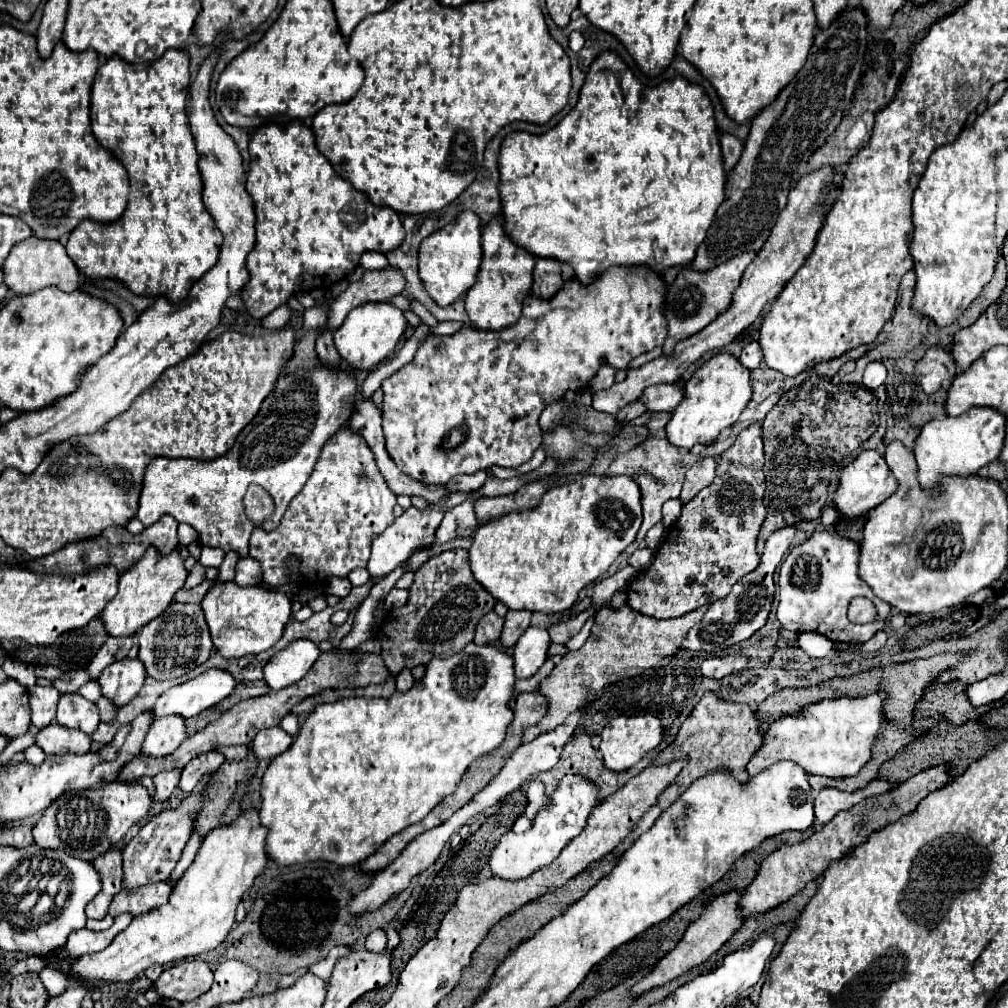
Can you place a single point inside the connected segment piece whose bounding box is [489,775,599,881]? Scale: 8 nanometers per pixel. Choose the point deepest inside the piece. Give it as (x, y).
(518, 854)

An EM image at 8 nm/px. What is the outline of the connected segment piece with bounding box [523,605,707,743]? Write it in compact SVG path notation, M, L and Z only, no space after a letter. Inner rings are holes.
M623 605L621 609L601 607L595 615L595 623L593 623L589 641L579 651L567 653L561 659L561 663L555 665L551 675L539 683L537 691L543 691L543 697L547 697L549 709L547 709L547 715L535 727L529 727L527 731L523 731L525 743L535 739L537 735L561 725L565 721L565 717L569 713L573 713L575 709L579 709L581 705L585 705L587 699L589 701L595 699L595 695L605 685L617 683L631 675L639 675L647 667L653 667L655 661L675 655L677 647L683 643L689 629L701 621L705 611L707 611L707 607L699 607L677 619L653 619L653 617L645 617L645 615L629 609L627 605ZM607 645L611 645L611 655L605 655L601 651L601 647L607 647Z

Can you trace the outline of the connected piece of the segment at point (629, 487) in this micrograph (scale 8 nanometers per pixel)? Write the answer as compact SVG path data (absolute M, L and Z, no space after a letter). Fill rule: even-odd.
M581 475L577 481L569 481L549 489L537 509L511 513L481 525L473 535L469 549L469 567L475 581L483 585L497 601L507 609L525 609L531 613L561 613L573 607L579 591L597 581L611 563L635 541L641 527L641 493L639 485L631 477L597 477Z

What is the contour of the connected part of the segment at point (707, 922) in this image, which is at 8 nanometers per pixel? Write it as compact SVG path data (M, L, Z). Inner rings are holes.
M729 891L729 893L721 895L721 897L717 897L717 899L701 913L701 917L687 927L687 931L685 931L683 939L677 943L677 947L675 947L671 953L667 953L667 955L659 961L659 965L657 965L645 979L641 979L641 981L635 985L633 991L639 993L639 995L645 993L645 991L651 991L653 987L665 985L665 983L673 981L675 977L679 977L679 975L687 973L689 969L693 969L693 967L701 965L703 961L707 961L707 959L709 959L725 941L729 941L729 939L733 937L733 933L743 925L743 919L741 919L741 913L739 913L739 907L737 907L739 897L741 897L741 895L739 895L737 891Z

